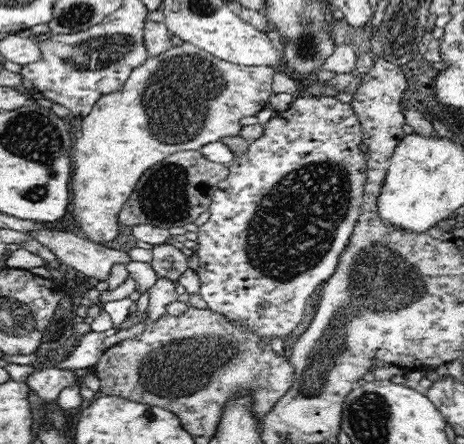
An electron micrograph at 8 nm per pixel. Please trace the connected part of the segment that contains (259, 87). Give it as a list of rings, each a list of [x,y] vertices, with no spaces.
[[[176,42],[171,50],[166,53],[160,54],[160,57],[148,57],[138,68],[132,70],[130,78],[124,82],[124,85],[120,90],[116,92],[110,92],[110,94],[104,94],[92,108],[90,114],[82,117],[80,132],[82,136],[73,141],[73,152],[71,153],[71,161],[76,164],[75,171],[72,174],[71,186],[72,204],[72,216],[76,226],[79,228],[79,235],[84,236],[90,242],[94,244],[102,245],[105,242],[113,243],[114,239],[120,232],[120,222],[118,222],[118,214],[120,214],[120,208],[124,206],[124,202],[128,200],[128,195],[134,193],[136,186],[140,180],[140,177],[150,166],[154,166],[157,162],[172,156],[172,154],[185,151],[193,150],[198,151],[202,146],[210,144],[210,142],[218,142],[225,136],[236,136],[243,127],[241,125],[242,118],[246,116],[256,116],[257,112],[260,112],[262,108],[266,108],[268,104],[268,98],[272,94],[273,74],[275,73],[274,68],[271,66],[242,66],[237,65],[226,60],[222,60],[201,50],[192,44],[186,42]]]

